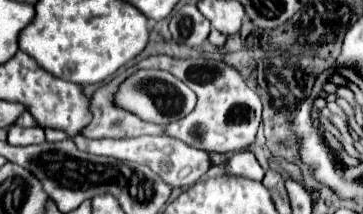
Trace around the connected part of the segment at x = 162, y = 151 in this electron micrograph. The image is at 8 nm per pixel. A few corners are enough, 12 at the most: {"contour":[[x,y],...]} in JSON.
{"contour":[[46,130],[48,142],[146,162],[172,190],[196,184],[210,156],[170,136],[102,138]]}

